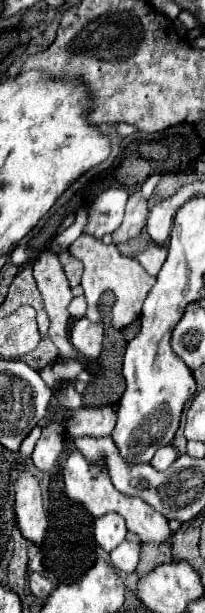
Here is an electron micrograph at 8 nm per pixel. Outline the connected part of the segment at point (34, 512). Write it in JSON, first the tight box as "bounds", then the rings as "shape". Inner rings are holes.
{"bounds":[16,474,48,546],"shape":[[[20,474],[16,480],[16,522],[26,540],[36,546],[42,544],[48,528],[48,516],[42,508],[38,480],[32,474]]]}

